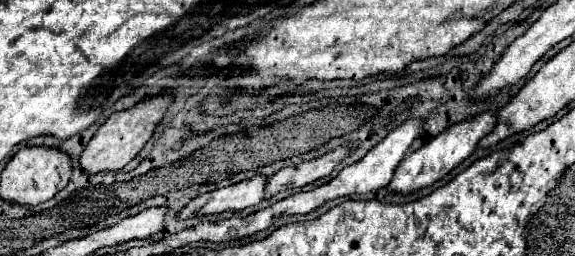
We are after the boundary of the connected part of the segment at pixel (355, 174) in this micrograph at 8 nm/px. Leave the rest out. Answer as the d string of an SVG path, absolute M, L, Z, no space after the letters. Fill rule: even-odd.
M410 118L410 120L402 122L398 128L394 128L392 132L388 132L388 136L382 142L378 142L362 160L358 160L358 162L342 168L340 174L336 178L332 178L330 182L308 190L308 212L316 210L326 200L344 198L344 196L352 196L352 194L366 194L370 190L378 190L378 188L390 184L390 178L394 176L394 170L398 168L398 164L406 156L406 152L408 152L410 144L414 142L414 138L418 138L418 134L422 132L424 122L426 122L426 118L414 118L414 120Z

